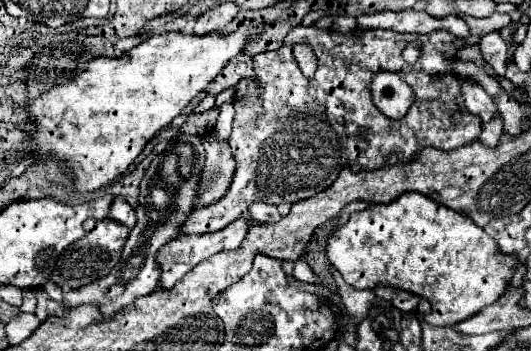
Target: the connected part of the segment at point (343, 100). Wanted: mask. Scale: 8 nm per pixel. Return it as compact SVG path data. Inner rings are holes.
M295 27L287 33L285 37L285 43L277 49L277 51L267 51L267 53L261 53L261 55L255 55L253 61L255 61L255 79L241 79L237 83L237 91L235 91L235 97L233 97L233 105L235 105L235 119L233 119L233 133L231 133L231 139L229 139L229 147L233 151L233 157L237 161L237 169L235 169L235 175L233 175L233 181L229 185L229 189L225 191L225 195L211 203L211 205L205 205L205 207L199 207L197 213L193 213L193 217L189 217L189 225L185 225L185 233L187 235L203 235L203 233L215 233L223 227L227 227L229 223L233 223L235 219L239 219L245 209L253 203L253 201L269 201L273 205L279 205L279 203L297 203L301 199L307 199L307 197L313 197L315 193L321 193L323 189L327 189L335 179L337 179L337 173L343 169L345 161L349 161L349 165L353 165L353 171L361 171L361 169L377 169L385 163L391 163L391 161L397 161L397 157L401 153L409 155L407 161L411 159L411 155L415 155L419 149L423 147L437 147L437 149L443 149L443 151L451 151L451 149L457 149L469 141L475 141L479 139L481 135L481 119L479 117L473 117L467 109L465 109L465 101L461 97L461 81L453 75L453 73L447 73L445 69L449 69L449 59L455 55L457 47L453 47L453 41L455 41L455 35L451 35L449 31L433 31L433 33L427 33L427 35L415 35L415 33L395 33L395 31L389 31L389 29L355 29L355 31L349 31L349 33L339 33L339 31L333 31L333 29L327 29L327 31L319 31L315 27ZM293 43L307 43L315 55L317 55L317 61L319 61L319 67L315 71L315 77L313 79L307 79L303 77L295 57L293 57ZM407 45L417 45L421 55L419 55L419 61L415 65L409 65L401 53ZM379 71L393 71L397 73L405 83L411 85L413 93L415 93L415 101L411 105L411 109L407 111L407 119L401 119L401 121L393 121L385 115L379 113L379 109L373 105L373 99L371 99L371 81L373 81L373 75L379 73Z

